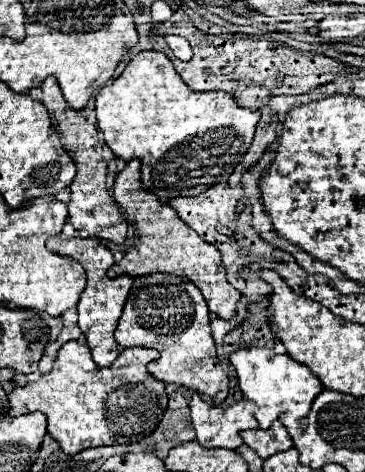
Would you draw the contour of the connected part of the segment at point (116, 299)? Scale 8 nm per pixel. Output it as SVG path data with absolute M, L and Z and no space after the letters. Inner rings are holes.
M57 235L57 237L51 237L47 241L47 249L57 253L57 255L67 255L67 257L79 261L83 265L83 269L87 271L87 289L83 291L81 301L77 305L79 329L87 339L87 345L89 345L91 355L93 355L93 361L99 367L109 367L117 359L117 355L121 351L121 347L113 339L113 331L115 331L117 321L121 317L121 311L123 311L125 299L129 295L129 289L133 285L133 277L121 275L119 283L117 283L117 279L107 277L107 269L111 269L115 261L113 261L113 253L105 247L105 243L101 239L81 239L81 237L67 239L63 235Z

